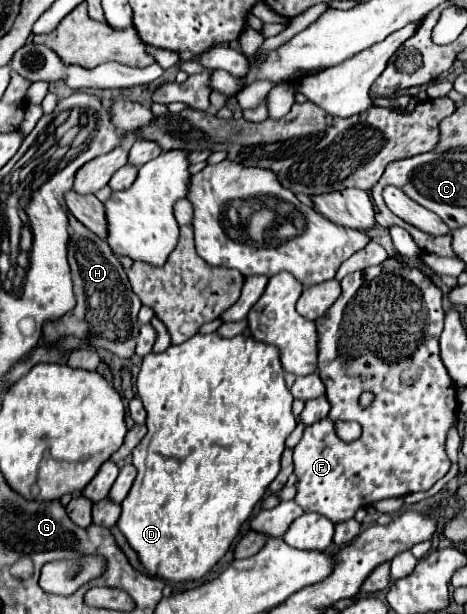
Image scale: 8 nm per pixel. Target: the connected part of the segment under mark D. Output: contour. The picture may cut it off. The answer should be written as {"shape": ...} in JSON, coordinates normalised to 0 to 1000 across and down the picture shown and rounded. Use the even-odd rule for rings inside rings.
{"shape":[[[460,541],[456,544],[418,544],[409,554],[383,560],[383,564],[362,564],[345,577],[323,573],[306,583],[306,593],[302,593],[302,603],[293,612],[293,642],[315,668],[315,700],[319,704],[285,730],[281,743],[285,743],[285,759],[293,762],[293,779],[289,779],[285,795],[276,798],[272,811],[259,821],[263,834],[259,834],[251,857],[268,870],[281,893],[298,902],[302,919],[319,928],[323,938],[345,938],[345,941],[358,941],[370,948],[426,945],[490,896],[499,876],[512,870],[516,853],[537,844],[546,821],[563,811],[572,792],[597,772],[597,749],[602,749],[602,739],[610,733],[610,713],[623,707],[623,700],[636,691],[632,678],[623,671],[627,645],[615,635],[610,619],[606,619],[606,596],[597,586],[597,567],[567,560],[567,557],[546,557],[533,544],[507,544],[503,550],[473,550]]]}

